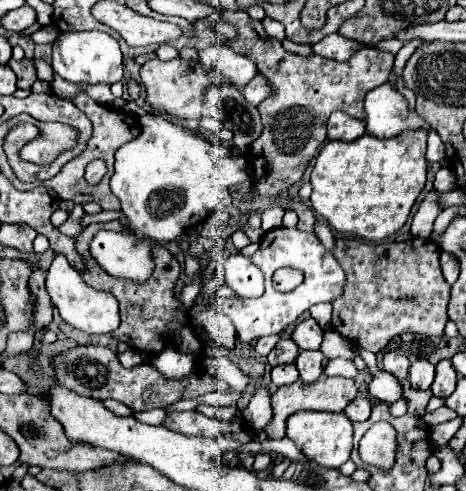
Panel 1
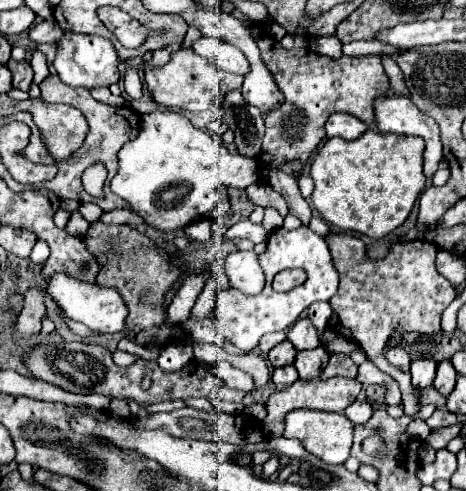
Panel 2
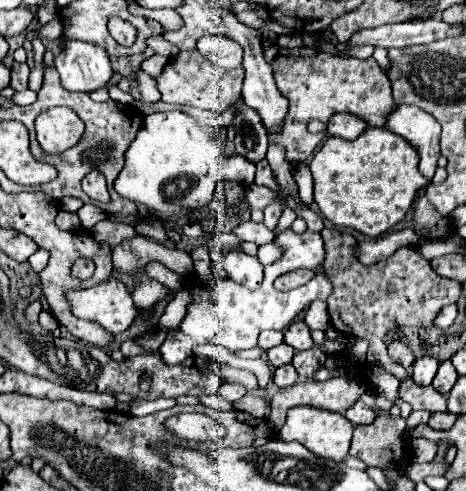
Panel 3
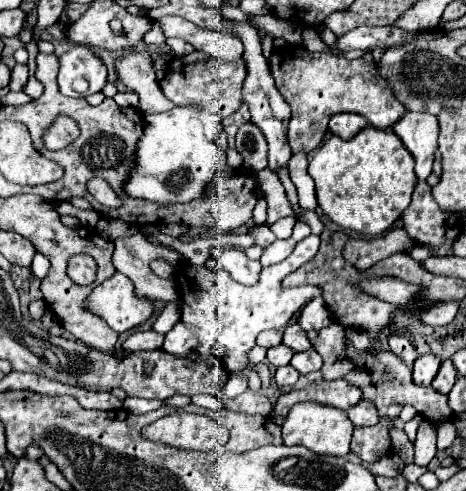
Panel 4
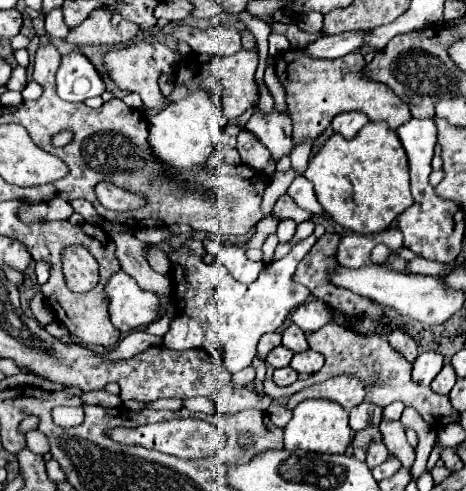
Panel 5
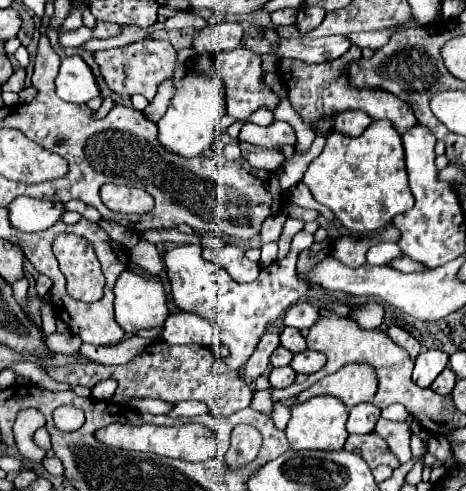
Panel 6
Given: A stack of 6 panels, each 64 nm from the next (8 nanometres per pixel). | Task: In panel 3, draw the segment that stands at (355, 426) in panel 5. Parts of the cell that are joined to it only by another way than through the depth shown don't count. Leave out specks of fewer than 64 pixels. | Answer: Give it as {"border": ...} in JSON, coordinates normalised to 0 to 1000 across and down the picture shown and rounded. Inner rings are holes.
{"border":[[[768,815],[760,827],[751,827],[738,843],[755,864],[794,864],[807,847],[807,839],[798,831],[790,831],[777,815]]]}

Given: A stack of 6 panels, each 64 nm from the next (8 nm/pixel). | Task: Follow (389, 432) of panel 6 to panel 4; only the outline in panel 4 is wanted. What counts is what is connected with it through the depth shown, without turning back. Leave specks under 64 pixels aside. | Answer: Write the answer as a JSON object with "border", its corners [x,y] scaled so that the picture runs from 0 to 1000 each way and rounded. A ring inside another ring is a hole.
{"border":[[[850,868],[850,872],[837,876],[837,892],[841,892],[841,912],[845,912],[845,921],[858,925],[858,933],[863,933],[871,945],[880,945],[888,916],[884,916],[884,900],[876,896],[871,880],[867,880],[858,868]]]}

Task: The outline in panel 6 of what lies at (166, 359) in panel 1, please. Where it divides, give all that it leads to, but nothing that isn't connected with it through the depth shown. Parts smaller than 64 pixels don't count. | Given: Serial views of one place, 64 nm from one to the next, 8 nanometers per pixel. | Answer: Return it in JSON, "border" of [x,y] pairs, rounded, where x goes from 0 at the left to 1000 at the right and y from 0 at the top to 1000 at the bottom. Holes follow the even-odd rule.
{"border":[[[373,635],[361,644],[343,692],[365,705],[391,705],[391,701],[446,705],[451,684],[455,684],[455,660],[446,652],[408,635]]]}

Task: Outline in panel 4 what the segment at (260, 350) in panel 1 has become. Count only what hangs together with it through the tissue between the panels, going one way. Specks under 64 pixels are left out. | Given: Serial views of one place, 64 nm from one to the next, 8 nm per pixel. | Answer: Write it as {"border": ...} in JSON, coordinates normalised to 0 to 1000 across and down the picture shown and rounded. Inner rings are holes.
{"border":[[[567,672],[554,680],[549,701],[577,711],[586,705],[597,705],[605,697],[605,676],[601,672]]]}

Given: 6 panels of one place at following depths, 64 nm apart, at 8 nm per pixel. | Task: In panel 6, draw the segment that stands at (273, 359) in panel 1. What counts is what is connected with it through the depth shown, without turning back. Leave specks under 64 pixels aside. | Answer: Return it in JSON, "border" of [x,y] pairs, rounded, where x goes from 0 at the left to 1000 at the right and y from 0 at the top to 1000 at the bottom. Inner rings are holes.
{"border":[[[597,705],[579,725],[584,745],[618,745],[622,733],[627,733],[627,717],[618,717],[609,705]]]}

